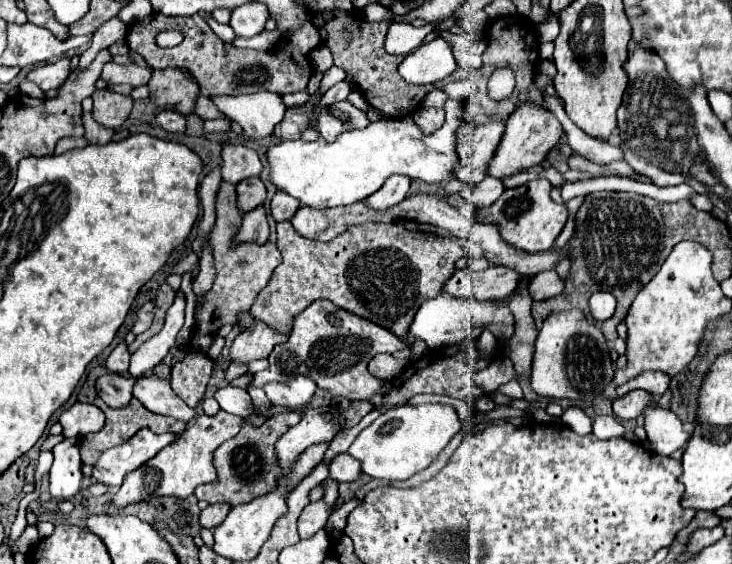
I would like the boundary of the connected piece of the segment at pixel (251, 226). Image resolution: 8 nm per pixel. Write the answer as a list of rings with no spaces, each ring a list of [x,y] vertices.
[[[264,205],[248,211],[244,215],[240,233],[236,237],[238,241],[254,241],[254,243],[262,243],[268,239],[268,211]]]

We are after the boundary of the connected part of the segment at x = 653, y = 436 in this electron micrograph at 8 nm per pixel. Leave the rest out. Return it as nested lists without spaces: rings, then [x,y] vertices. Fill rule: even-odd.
[[[650,403],[644,409],[644,429],[648,433],[650,447],[660,457],[670,457],[690,439],[690,433],[684,431],[682,421],[670,409],[662,409],[656,403]]]

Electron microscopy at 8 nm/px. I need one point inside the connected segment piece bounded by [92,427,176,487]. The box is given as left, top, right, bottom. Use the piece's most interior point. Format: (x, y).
(114, 464)

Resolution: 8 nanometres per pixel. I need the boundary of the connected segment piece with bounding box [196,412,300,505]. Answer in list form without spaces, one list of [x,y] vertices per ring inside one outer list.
[[[298,412],[280,413],[270,419],[266,419],[262,425],[252,425],[248,421],[242,423],[242,429],[236,437],[222,443],[214,453],[214,465],[218,471],[216,483],[206,483],[196,489],[196,497],[200,501],[208,503],[248,503],[252,497],[258,497],[260,493],[268,493],[272,485],[276,485],[276,453],[274,443],[280,435],[284,435],[292,425],[300,421]]]

